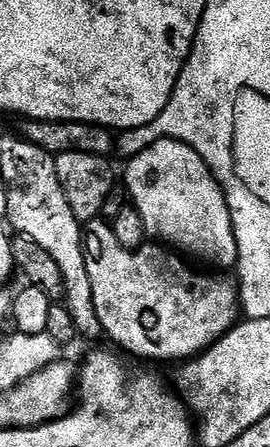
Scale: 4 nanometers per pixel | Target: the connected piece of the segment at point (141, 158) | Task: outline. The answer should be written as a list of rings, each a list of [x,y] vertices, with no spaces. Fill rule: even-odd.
[[[162,138],[130,159],[126,166],[125,189],[130,205],[141,216],[152,239],[182,252],[188,259],[196,258],[223,270],[230,266],[232,269],[238,263],[239,249],[229,204],[219,181],[194,148],[177,140]]]

